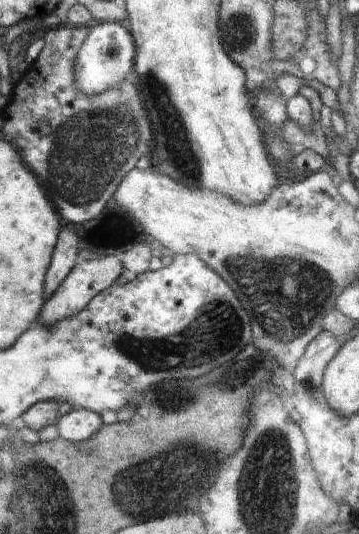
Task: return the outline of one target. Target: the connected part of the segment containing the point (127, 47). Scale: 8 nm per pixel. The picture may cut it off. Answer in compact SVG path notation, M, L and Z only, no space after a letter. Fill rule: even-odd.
M93 23L75 56L75 90L87 98L97 98L107 90L115 90L115 86L132 76L134 57L135 44L126 23Z

